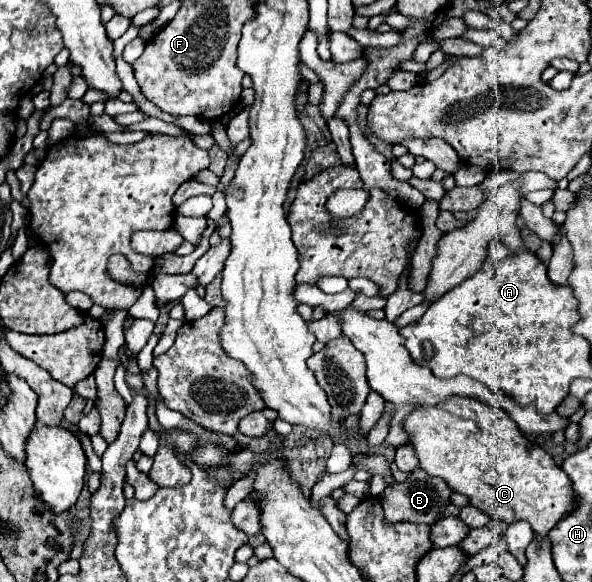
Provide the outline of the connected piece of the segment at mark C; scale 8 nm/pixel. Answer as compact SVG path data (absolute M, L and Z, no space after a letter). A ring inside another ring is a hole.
M450 396L434 406L416 406L404 418L402 426L410 436L410 444L420 460L422 470L426 470L432 476L444 478L446 484L452 490L464 494L472 506L506 524L516 520L526 520L532 526L534 536L542 538L548 534L550 528L556 526L556 522L562 516L568 514L568 510L572 510L574 498L572 498L570 478L552 460L548 452L544 452L540 446L530 442L516 428L516 422L498 408L492 408L470 396Z

